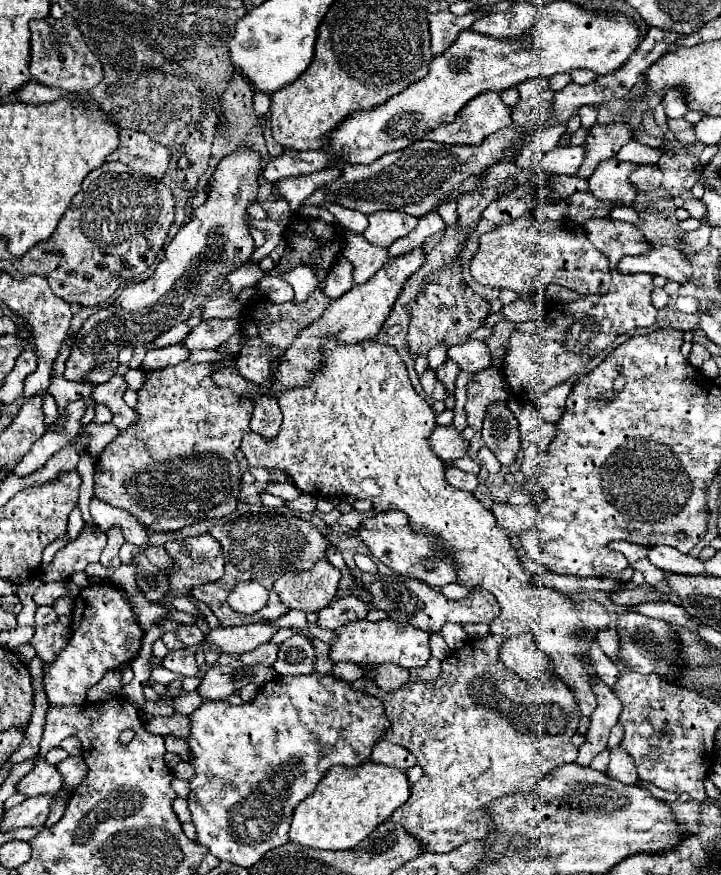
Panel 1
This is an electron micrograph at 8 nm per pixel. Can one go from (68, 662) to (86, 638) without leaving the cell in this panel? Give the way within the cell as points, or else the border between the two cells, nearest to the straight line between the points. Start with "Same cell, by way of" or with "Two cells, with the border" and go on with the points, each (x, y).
Same cell, by way of (78, 652)

